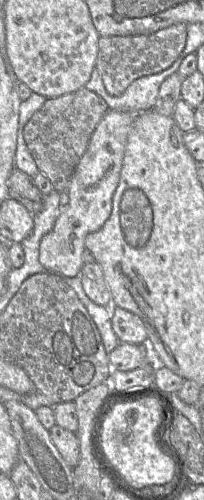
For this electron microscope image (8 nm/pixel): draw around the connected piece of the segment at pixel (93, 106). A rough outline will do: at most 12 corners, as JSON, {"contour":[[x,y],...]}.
{"contour":[[85,86],[48,98],[24,126],[55,190],[108,110]]}

